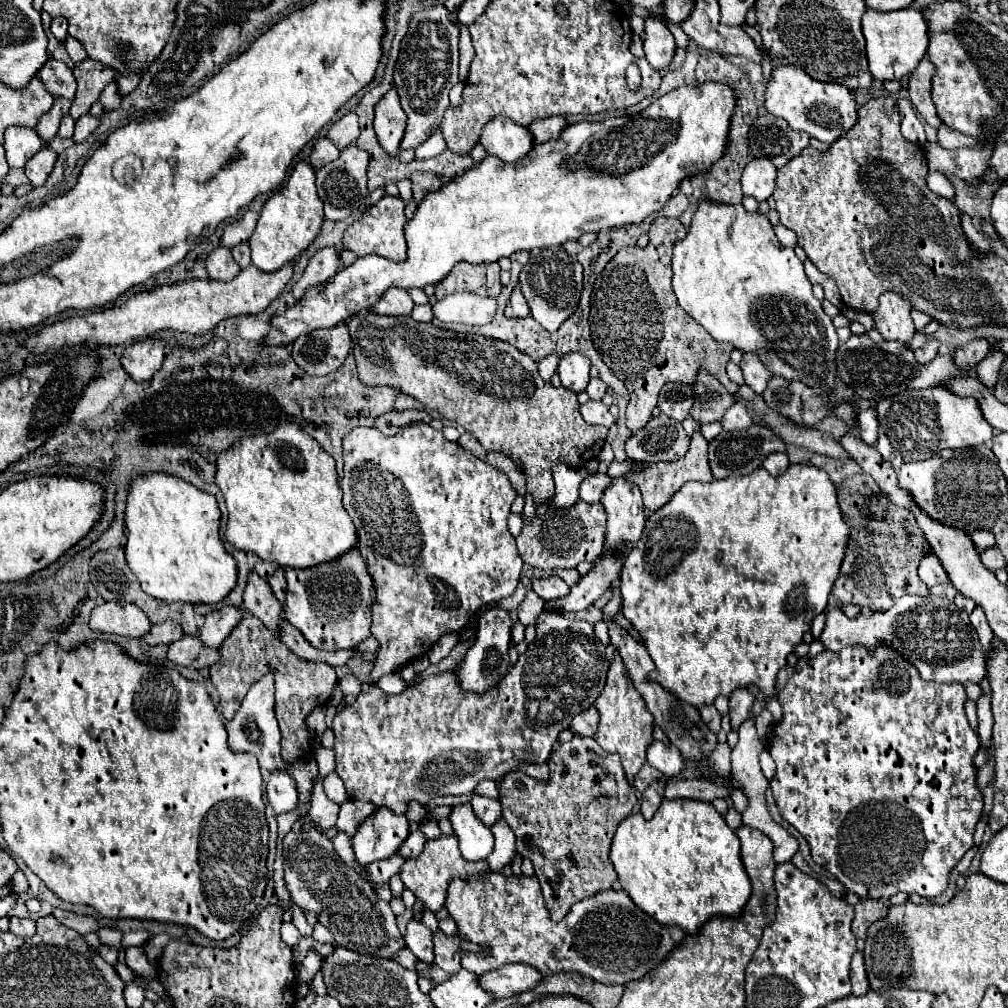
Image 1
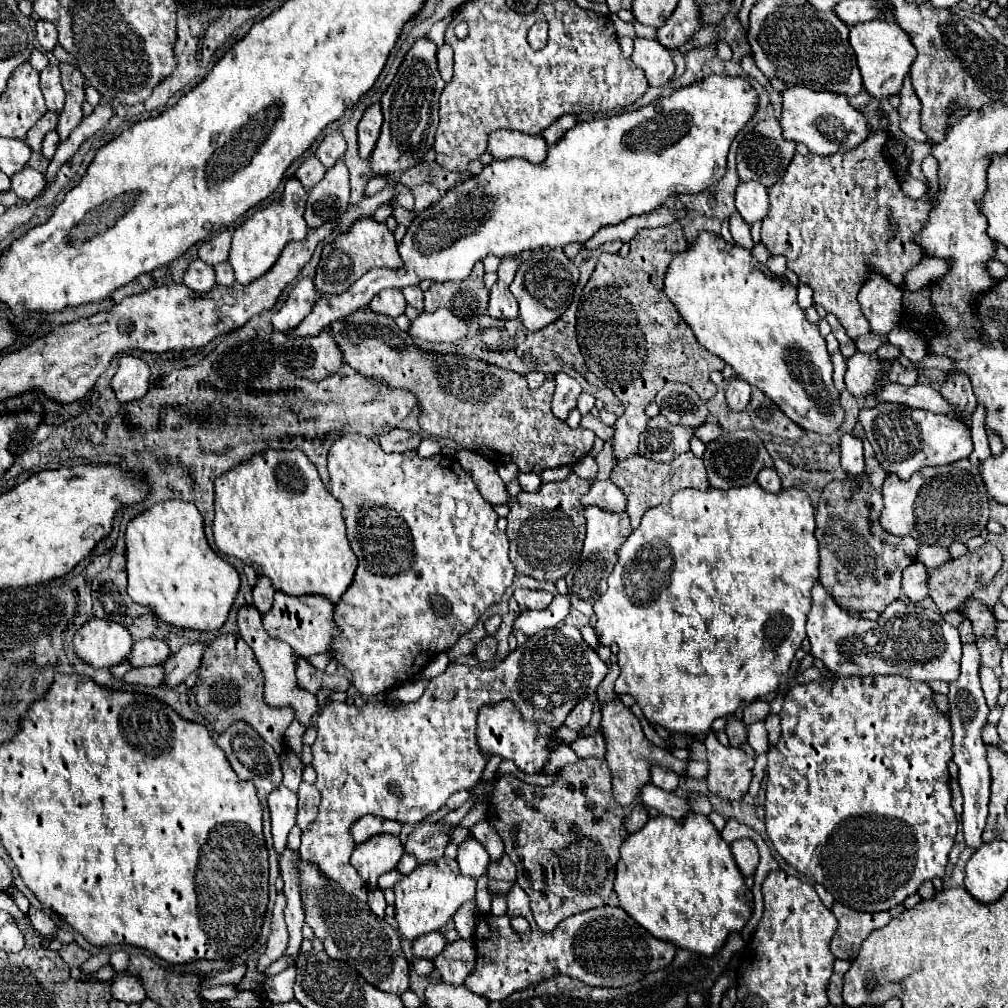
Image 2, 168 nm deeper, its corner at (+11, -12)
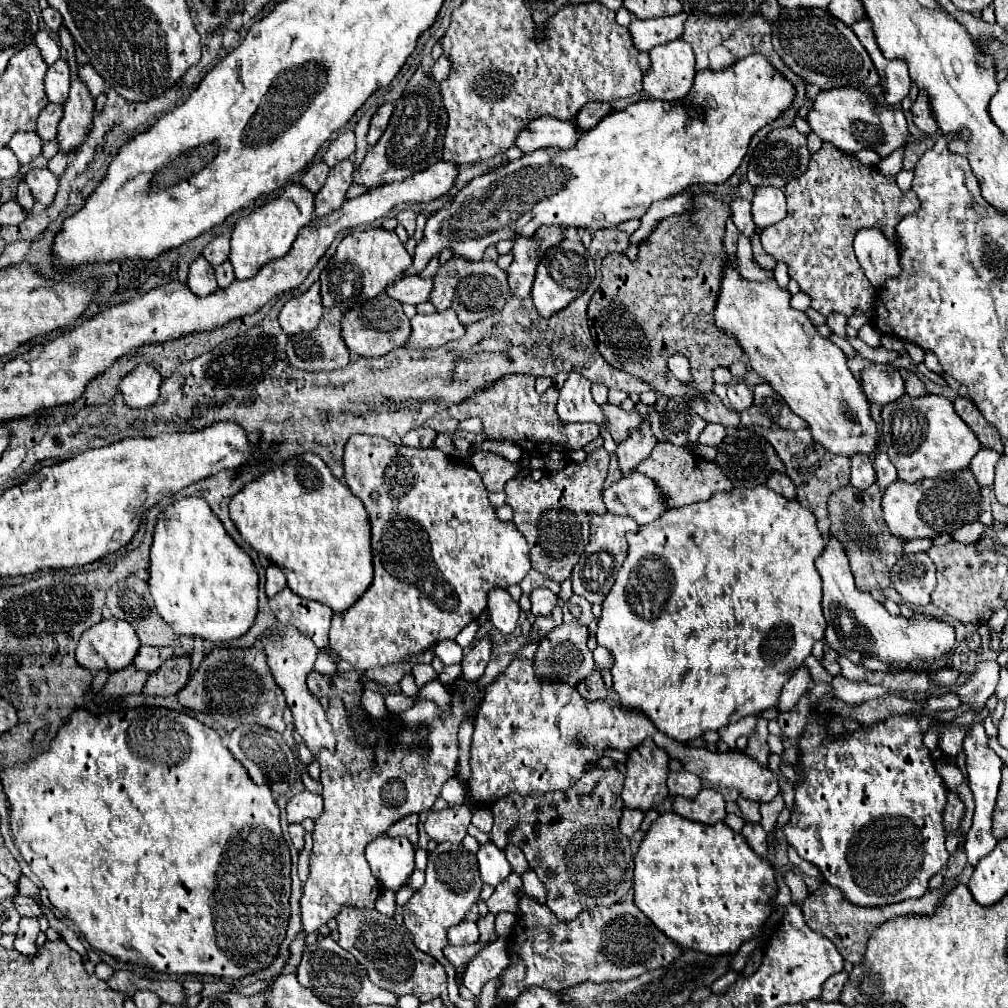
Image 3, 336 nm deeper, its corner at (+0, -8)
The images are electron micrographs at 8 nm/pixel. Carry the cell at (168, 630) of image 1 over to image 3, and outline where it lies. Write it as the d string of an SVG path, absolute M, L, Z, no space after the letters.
M141 645L141 647L139 647L139 653L137 653L135 661L133 661L133 665L135 665L139 671L155 673L171 655L173 655L173 649L171 649L171 647Z

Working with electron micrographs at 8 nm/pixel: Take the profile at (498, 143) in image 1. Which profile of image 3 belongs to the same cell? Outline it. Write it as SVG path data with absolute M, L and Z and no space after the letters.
M539 117L529 123L517 137L517 147L525 153L533 153L543 147L569 149L581 137L575 121L561 121L555 117Z

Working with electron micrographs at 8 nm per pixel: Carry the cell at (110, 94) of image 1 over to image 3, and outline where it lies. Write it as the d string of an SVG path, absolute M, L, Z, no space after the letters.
M77 65L77 71L79 71L79 79L87 85L87 89L91 91L93 97L97 97L99 93L105 91L103 77L91 65Z

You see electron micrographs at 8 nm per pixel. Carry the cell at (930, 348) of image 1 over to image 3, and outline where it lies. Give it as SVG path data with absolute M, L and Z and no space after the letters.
M899 369L899 371L901 371L901 377L905 381L905 393L909 397L923 397L925 395L925 385L921 383L921 379L913 371L907 371L907 369Z

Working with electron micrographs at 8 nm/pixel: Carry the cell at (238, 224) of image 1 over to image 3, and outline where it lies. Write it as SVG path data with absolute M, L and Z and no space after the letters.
M217 235L211 243L207 243L207 247L203 249L203 257L213 265L217 267L219 263L227 261L229 257L229 235Z

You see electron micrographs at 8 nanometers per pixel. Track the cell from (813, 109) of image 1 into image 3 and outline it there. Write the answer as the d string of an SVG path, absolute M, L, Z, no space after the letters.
M837 87L819 93L819 97L813 103L813 109L809 111L807 121L813 133L817 133L823 141L833 143L837 149L845 153L859 153L861 149L873 149L881 159L885 159L893 151L903 149L909 139L909 127L903 111L897 109L893 113L895 121L891 125L883 125L879 119L881 111L877 111L875 101L869 93L855 87Z

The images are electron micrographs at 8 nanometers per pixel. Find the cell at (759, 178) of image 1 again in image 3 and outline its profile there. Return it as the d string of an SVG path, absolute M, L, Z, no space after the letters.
M759 187L753 199L753 221L759 229L765 229L781 221L787 213L785 195L777 187Z

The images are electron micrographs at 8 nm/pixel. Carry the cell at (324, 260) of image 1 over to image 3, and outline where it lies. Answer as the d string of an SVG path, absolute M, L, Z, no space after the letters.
M313 283L303 295L291 297L281 313L279 313L279 325L287 335L307 333L315 329L321 321L323 305L319 295L319 283Z

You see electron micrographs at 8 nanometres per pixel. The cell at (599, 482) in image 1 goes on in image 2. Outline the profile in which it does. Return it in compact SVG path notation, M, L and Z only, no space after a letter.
M610 479L596 481L590 487L590 491L580 497L580 503L584 507L598 505L598 507L604 507L604 509L610 509L610 511L624 511L626 509L626 499L624 499L622 491Z

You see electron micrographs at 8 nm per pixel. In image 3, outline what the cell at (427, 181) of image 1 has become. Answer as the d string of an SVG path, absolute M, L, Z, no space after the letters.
M401 211L401 213L397 213L397 217L395 217L397 221L399 221L399 225L403 225L405 227L405 231L409 233L409 237L413 237L413 233L415 233L415 221L417 221L417 215L413 213L413 211Z

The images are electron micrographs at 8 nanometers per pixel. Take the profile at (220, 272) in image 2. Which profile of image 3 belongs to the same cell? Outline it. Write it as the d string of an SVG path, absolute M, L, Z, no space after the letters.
M221 263L219 267L215 267L215 277L217 277L217 283L219 287L229 287L233 281L235 281L235 275L233 275L233 267L231 263Z

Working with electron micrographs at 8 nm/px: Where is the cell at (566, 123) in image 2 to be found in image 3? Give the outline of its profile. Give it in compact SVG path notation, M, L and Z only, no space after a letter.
M587 103L577 115L577 127L581 131L589 131L611 111L613 111L611 103Z

